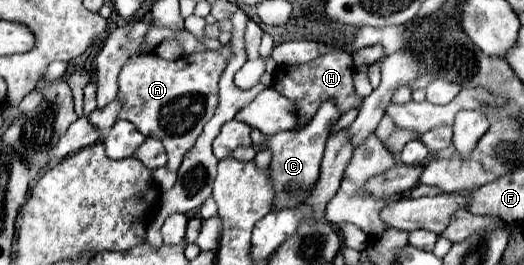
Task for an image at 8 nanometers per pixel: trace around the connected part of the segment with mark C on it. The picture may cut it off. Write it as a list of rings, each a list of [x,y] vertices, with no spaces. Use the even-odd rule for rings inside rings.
[[[325,101],[319,107],[319,113],[313,117],[311,125],[307,125],[307,129],[281,131],[281,133],[277,133],[273,137],[265,137],[257,129],[253,129],[253,133],[251,133],[253,145],[269,149],[273,153],[273,161],[269,165],[269,173],[271,173],[271,181],[273,181],[273,187],[275,187],[275,209],[297,207],[301,203],[303,193],[307,193],[311,189],[311,185],[315,185],[315,181],[319,177],[319,165],[321,165],[321,159],[323,159],[327,133],[329,133],[331,125],[339,117],[341,117],[341,113],[335,109],[335,105]]]

